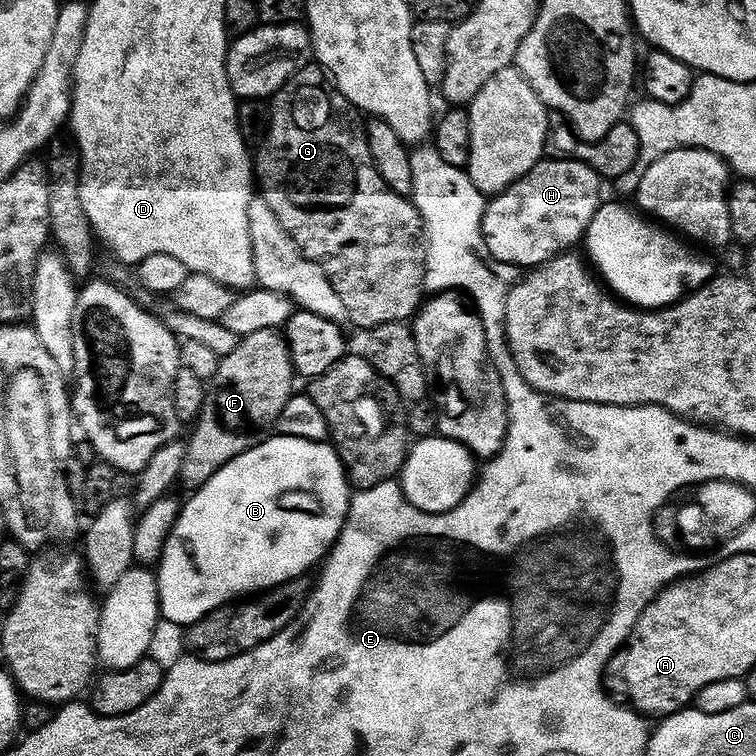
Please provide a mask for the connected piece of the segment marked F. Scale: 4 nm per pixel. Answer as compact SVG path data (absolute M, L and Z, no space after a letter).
M279 329L256 330L253 334L241 337L234 350L219 359L217 371L205 391L204 401L193 423L194 428L186 438L178 479L181 486L183 484L187 490L199 488L226 462L259 444L273 429L282 407L293 395L293 382L296 382L295 368L290 358L288 344Z

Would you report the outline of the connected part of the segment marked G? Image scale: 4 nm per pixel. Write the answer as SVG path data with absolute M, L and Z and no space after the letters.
M309 62L296 70L294 82L284 85L283 89L271 97L268 110L268 129L266 138L261 140L254 152L254 180L258 185L259 195L263 196L266 206L274 210L274 218L282 222L282 230L298 246L298 250L310 262L314 262L326 274L330 286L334 286L334 294L342 298L342 306L346 306L351 323L357 324L363 330L370 330L386 322L404 322L416 315L426 296L424 286L424 219L420 217L416 205L407 196L399 196L391 192L382 182L382 174L374 166L370 158L370 146L364 133L366 124L361 113L353 109L335 84L331 83L323 68Z

